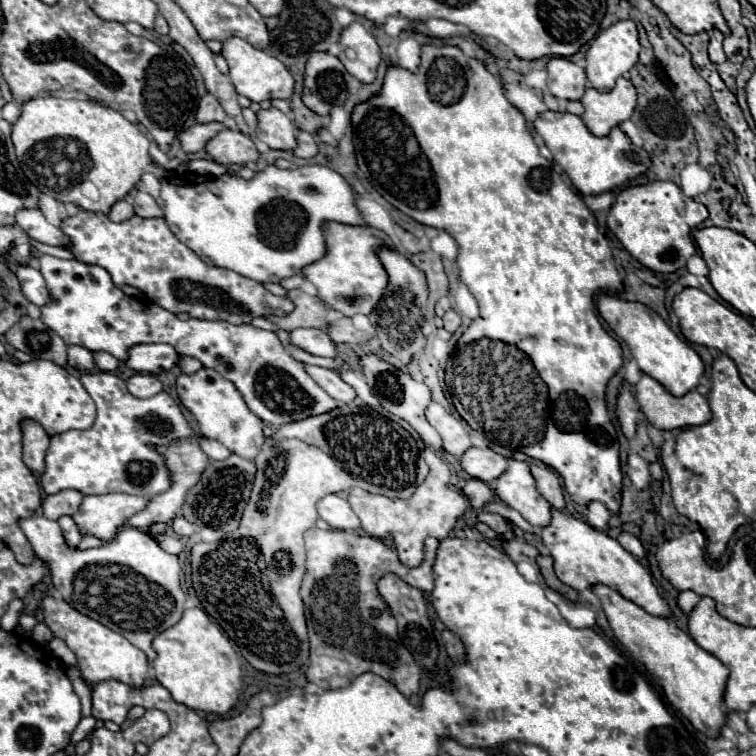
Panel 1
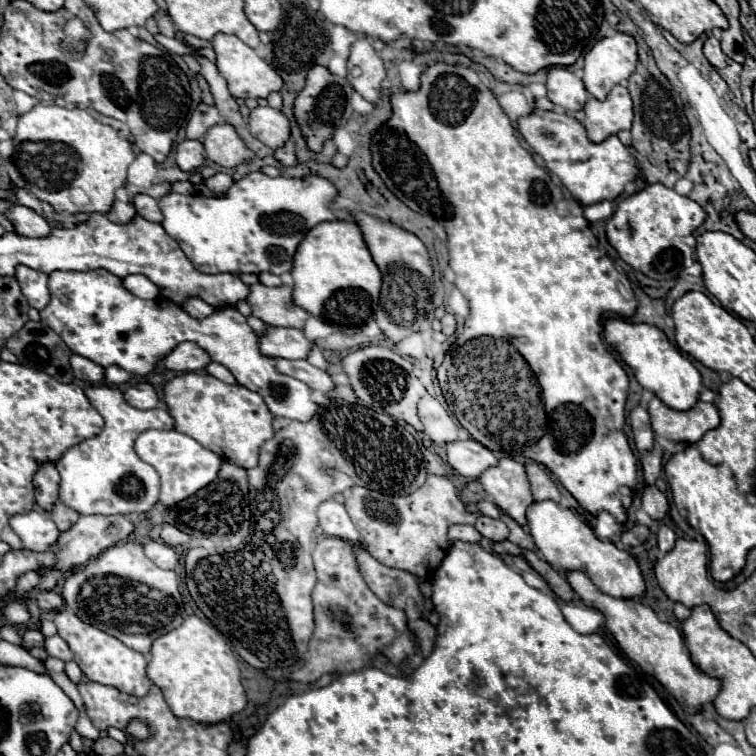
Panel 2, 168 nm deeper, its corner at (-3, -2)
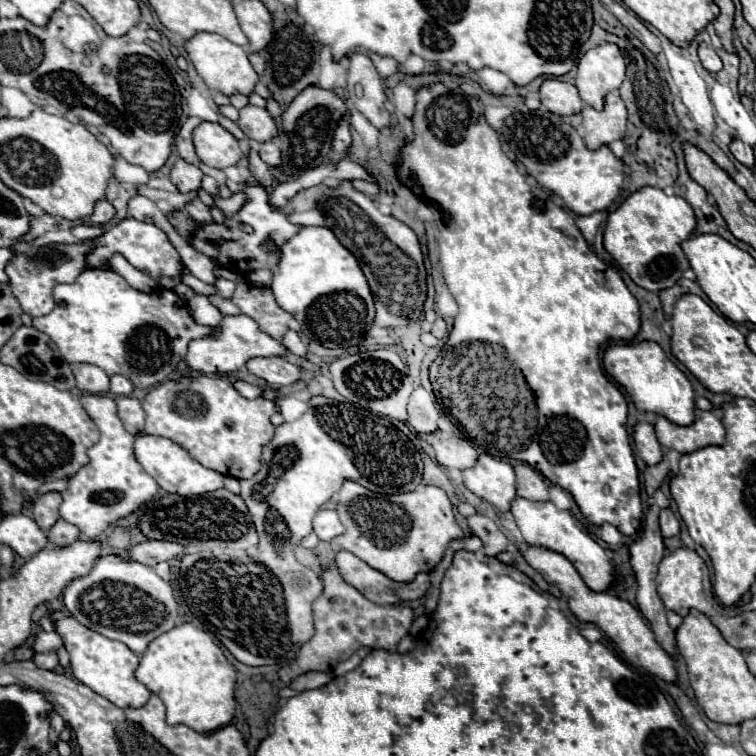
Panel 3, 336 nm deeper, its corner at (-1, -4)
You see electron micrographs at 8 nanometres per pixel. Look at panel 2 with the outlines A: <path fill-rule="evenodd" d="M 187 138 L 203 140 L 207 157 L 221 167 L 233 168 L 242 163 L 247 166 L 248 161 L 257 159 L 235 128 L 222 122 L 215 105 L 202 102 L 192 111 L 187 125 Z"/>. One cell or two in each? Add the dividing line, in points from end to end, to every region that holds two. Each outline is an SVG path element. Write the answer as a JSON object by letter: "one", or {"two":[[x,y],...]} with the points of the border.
{"A":{"two":[[222,123],[214,124],[202,136],[202,139]]}}

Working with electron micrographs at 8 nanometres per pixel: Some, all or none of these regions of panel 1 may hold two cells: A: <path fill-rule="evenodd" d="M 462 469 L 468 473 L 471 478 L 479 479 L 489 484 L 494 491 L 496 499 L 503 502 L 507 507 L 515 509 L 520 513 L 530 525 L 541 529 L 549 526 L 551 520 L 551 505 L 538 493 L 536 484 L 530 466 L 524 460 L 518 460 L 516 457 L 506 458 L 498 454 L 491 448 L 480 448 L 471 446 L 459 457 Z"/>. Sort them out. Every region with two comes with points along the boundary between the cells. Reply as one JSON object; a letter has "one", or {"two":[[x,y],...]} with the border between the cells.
{"A":{"two":[[508,459],[503,473],[488,483]]}}

